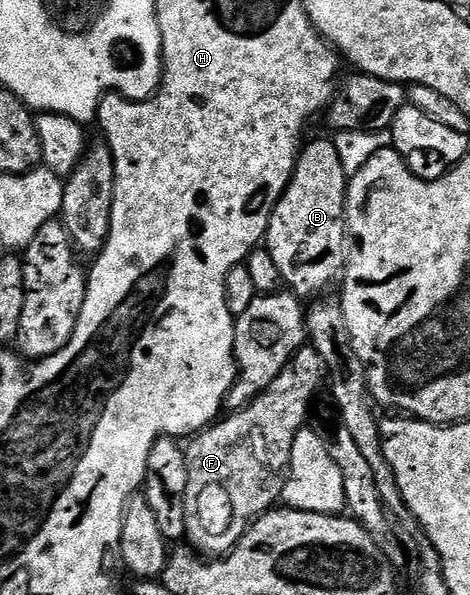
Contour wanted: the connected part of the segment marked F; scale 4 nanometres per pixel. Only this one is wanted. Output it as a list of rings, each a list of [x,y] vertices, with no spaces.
[[[310,346],[299,348],[257,399],[190,437],[191,445],[188,443],[185,448],[189,466],[185,526],[186,539],[196,553],[211,558],[226,556],[264,512],[280,503],[283,481],[291,466],[293,438],[308,423],[311,399],[327,379],[325,358],[318,350]]]

